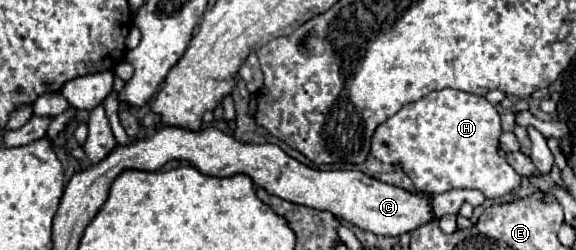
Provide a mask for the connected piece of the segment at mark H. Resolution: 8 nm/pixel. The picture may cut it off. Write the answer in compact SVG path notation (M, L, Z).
M442 89L404 105L394 117L382 123L372 137L372 157L388 165L400 165L416 191L436 195L452 187L478 189L486 199L496 199L510 195L522 183L522 177L498 155L500 135L500 115L486 97Z

